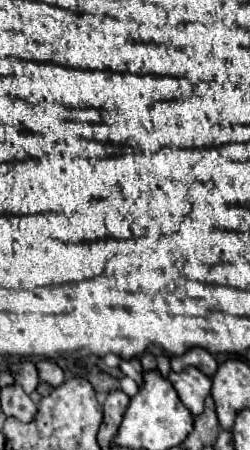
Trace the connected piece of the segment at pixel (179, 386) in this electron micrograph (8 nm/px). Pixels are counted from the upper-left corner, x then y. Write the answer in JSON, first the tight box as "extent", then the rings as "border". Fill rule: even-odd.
{"extent":[168,366,212,416],"border":[[[194,366],[184,368],[180,374],[178,372],[170,372],[168,380],[174,384],[182,404],[194,416],[202,414],[202,410],[204,410],[204,398],[210,392],[212,380],[200,368],[194,368]]]}

